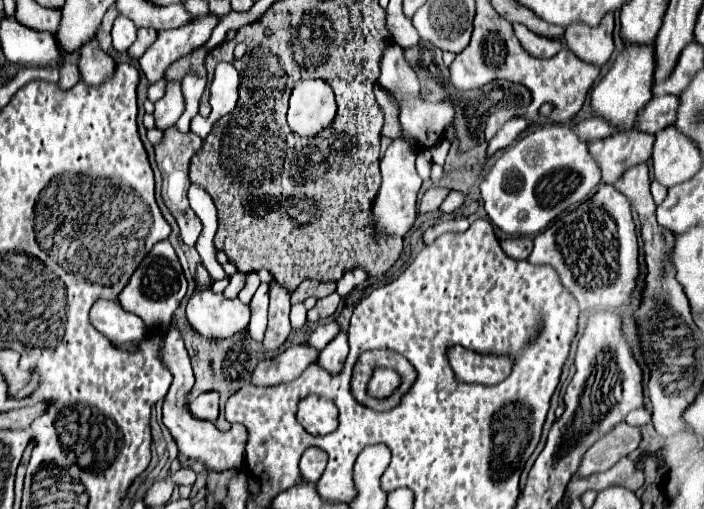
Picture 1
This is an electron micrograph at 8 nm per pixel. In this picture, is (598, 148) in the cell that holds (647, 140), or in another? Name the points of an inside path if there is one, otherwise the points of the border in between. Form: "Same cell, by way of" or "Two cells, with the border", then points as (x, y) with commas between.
Same cell, by way of (629, 144), (619, 156), (603, 158)

